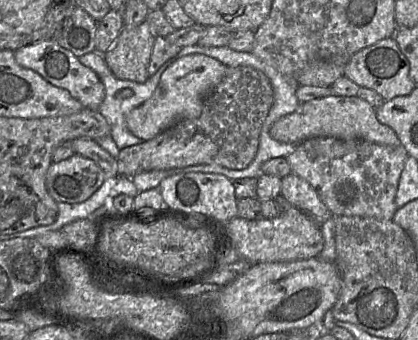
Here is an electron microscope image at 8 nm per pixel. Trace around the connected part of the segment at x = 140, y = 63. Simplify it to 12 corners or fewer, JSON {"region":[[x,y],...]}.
{"region":[[124,24],[103,56],[118,79],[144,83],[155,35]]}

